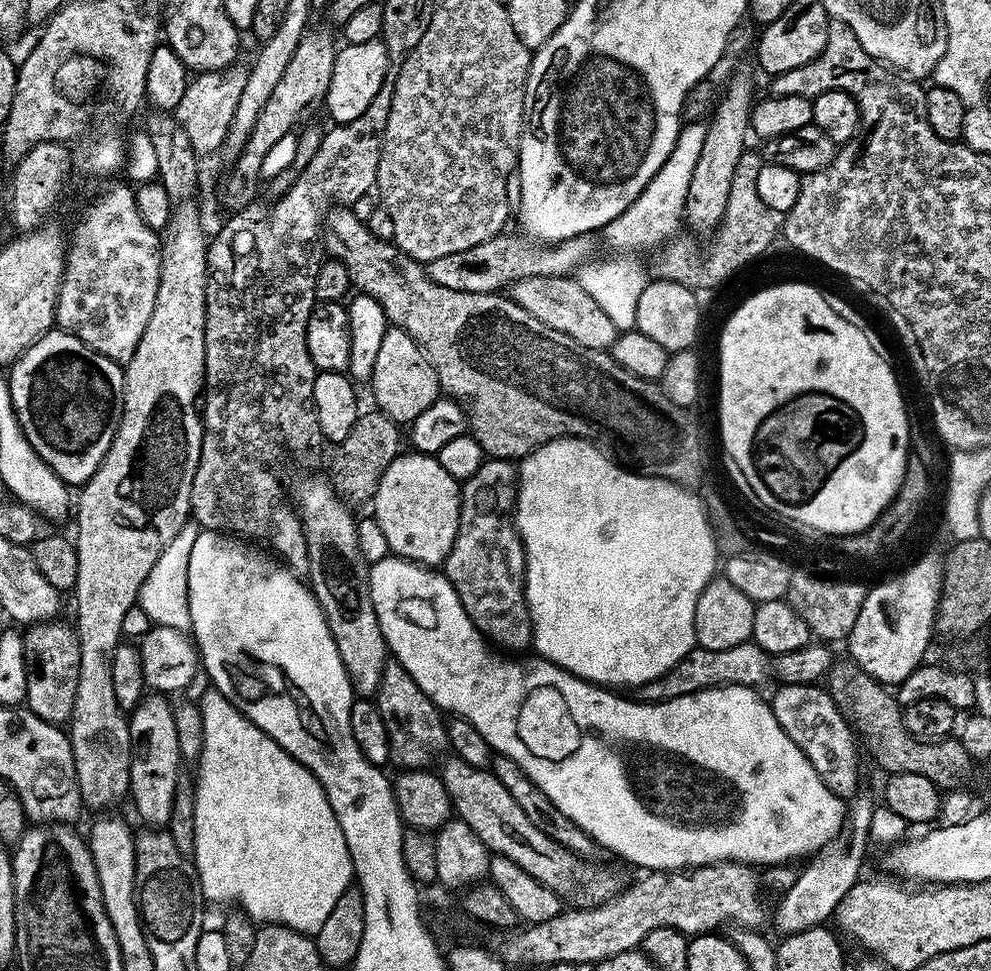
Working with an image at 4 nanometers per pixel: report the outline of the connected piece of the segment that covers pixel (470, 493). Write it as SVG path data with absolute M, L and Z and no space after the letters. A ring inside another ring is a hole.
M485 459L478 474L463 481L460 489L460 521L454 546L445 558L442 571L454 586L466 614L474 626L493 645L501 649L513 648L513 653L520 654L524 647L533 643L532 615L528 613L528 603L524 597L524 544L516 533L514 523L514 505L518 487L518 472L511 460Z

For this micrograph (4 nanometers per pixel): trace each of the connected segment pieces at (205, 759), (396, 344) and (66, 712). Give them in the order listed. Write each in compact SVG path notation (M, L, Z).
M208 690L201 695L198 701L200 707L200 765L194 768L195 777L195 794L194 798L194 846L191 852L191 859L196 865L196 876L200 880L200 891L205 901L213 900L216 904L232 904L228 906L239 906L242 911L248 915L253 922L265 924L281 924L287 928L292 928L296 932L302 932L305 936L315 937L318 930L322 930L322 922L326 922L326 918L330 918L330 910L334 910L334 906L338 906L338 898L342 898L344 891L353 883L354 873L352 871L352 859L350 858L350 850L346 850L346 838L342 838L342 826L338 826L338 818L334 818L334 810L330 806L330 802L326 798L326 794L322 790L322 786L314 778L314 774L310 770L306 770L306 766L302 766L293 756L286 754L286 750L282 750L271 738L268 733L264 732L258 726L254 726L241 712L239 712L229 700L227 700L221 692Z
M389 327L386 338L382 338L382 346L378 350L378 359L370 381L371 388L372 396L376 399L375 407L401 426L418 418L418 414L422 414L422 410L429 408L441 395L434 366L426 362L422 350L414 342L414 338L410 338L410 334L394 327Z
M37 622L23 633L29 666L26 707L38 718L57 726L71 721L80 673L80 642L75 631L60 622Z

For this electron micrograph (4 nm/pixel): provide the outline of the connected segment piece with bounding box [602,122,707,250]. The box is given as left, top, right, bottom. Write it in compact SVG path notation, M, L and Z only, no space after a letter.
M685 123L678 134L678 142L670 154L670 158L654 174L654 178L638 194L636 201L618 218L614 218L602 229L602 236L613 240L616 244L629 244L632 248L659 249L661 245L673 239L682 228L684 220L684 203L693 177L694 166L697 165L698 154L706 139L706 127L703 123Z

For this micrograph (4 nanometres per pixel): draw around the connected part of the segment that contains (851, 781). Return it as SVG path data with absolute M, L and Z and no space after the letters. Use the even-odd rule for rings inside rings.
M781 683L778 688L777 692L770 696L770 703L774 718L778 718L782 730L786 730L789 738L806 754L806 758L816 767L816 773L824 779L824 785L831 792L836 793L841 798L849 798L848 796L854 795L856 792L856 772L852 769L852 759L856 756L857 741L854 739L853 729L844 718L844 713L832 700L831 691L825 690L823 687L820 689L820 686L815 683Z

